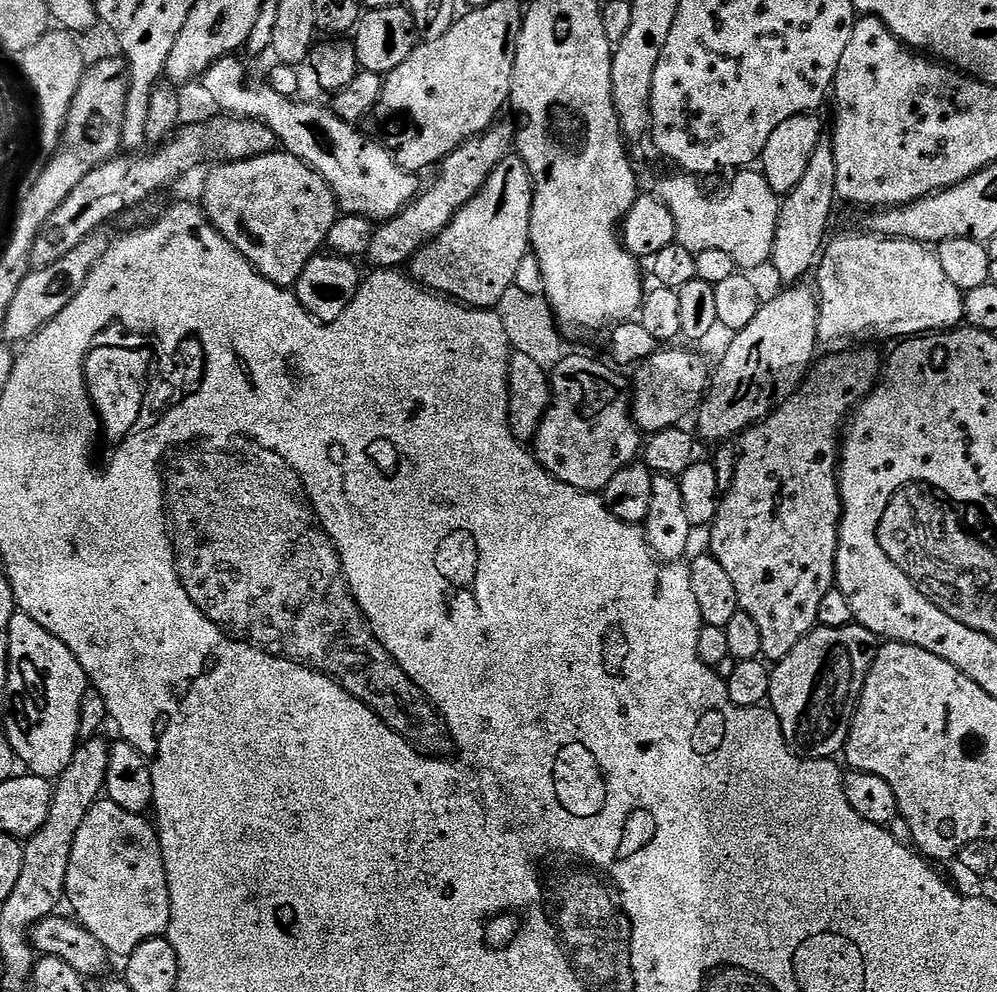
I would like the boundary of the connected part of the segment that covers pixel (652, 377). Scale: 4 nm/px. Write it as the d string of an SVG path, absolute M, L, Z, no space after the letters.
M668 346L655 352L635 369L633 419L641 433L651 434L677 427L682 418L697 411L709 387L710 364L708 368L698 353L676 347L680 346Z

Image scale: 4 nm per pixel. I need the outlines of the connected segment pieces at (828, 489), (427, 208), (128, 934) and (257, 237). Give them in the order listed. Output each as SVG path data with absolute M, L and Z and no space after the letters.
M864 348L858 349L857 352L840 351L844 350L833 351L836 353L826 357L825 360L823 358L817 359L804 383L797 388L795 394L789 400L782 401L767 418L760 421L759 424L753 424L747 432L739 437L738 466L734 474L734 482L721 495L720 509L710 525L710 533L712 532L710 554L718 562L722 562L722 570L726 570L726 574L730 574L730 582L734 582L734 590L738 590L738 602L742 611L750 614L750 618L754 618L759 632L762 633L762 656L768 662L784 660L786 654L790 654L790 650L794 650L794 646L798 646L798 642L817 627L818 605L836 583L836 555L840 545L840 515L844 512L840 501L840 481L838 479L838 465L842 455L842 429L853 409L876 387L878 373L882 368L881 357L876 357L874 353L867 352Z
M497 122L493 124L488 131L480 136L475 136L472 140L467 140L461 148L451 152L439 165L438 171L440 171L440 173L433 178L432 185L430 185L429 188L427 185L412 203L407 204L392 220L383 221L383 223L373 231L372 237L370 238L370 246L368 247L368 255L366 257L367 263L372 263L371 267L376 270L381 268L399 269L401 266L407 265L412 257L416 255L417 250L443 230L454 218L454 214L458 214L458 210L462 210L462 206L466 206L466 202L470 202L470 198L474 198L474 194L478 194L478 190L480 190L486 182L486 178L498 166L498 162L502 162L509 156L513 148L513 125L511 123L503 124L503 122Z
M107 798L97 800L86 814L78 838L74 838L74 850L70 854L70 866L66 870L67 903L72 903L75 919L113 957L127 958L142 942L163 937L170 922L170 890L166 882L164 859L160 849L160 837L151 819L139 812L122 810L114 801Z
M273 150L267 152L264 156L255 156L249 160L239 160L233 164L217 164L209 172L212 173L204 180L202 207L208 221L212 223L212 227L218 229L222 234L222 238L226 238L226 242L230 242L230 246L238 249L266 279L277 284L279 288L291 289L298 282L302 270L306 270L306 262L310 262L313 256L317 255L325 247L330 234L330 226L334 226L334 222L338 218L336 199L330 190L330 186L308 164L303 164L301 160L294 158L289 152L283 150Z

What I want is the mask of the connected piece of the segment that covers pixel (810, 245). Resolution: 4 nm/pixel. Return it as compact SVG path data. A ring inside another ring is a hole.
M824 134L821 135L818 146L810 157L806 174L802 174L802 182L798 182L798 186L794 186L794 190L783 197L780 205L770 268L785 280L783 282L785 285L792 286L803 281L800 279L815 269L822 255L826 237L829 235L828 219L832 216L832 207L838 204L837 178L838 170L834 162L832 137Z

